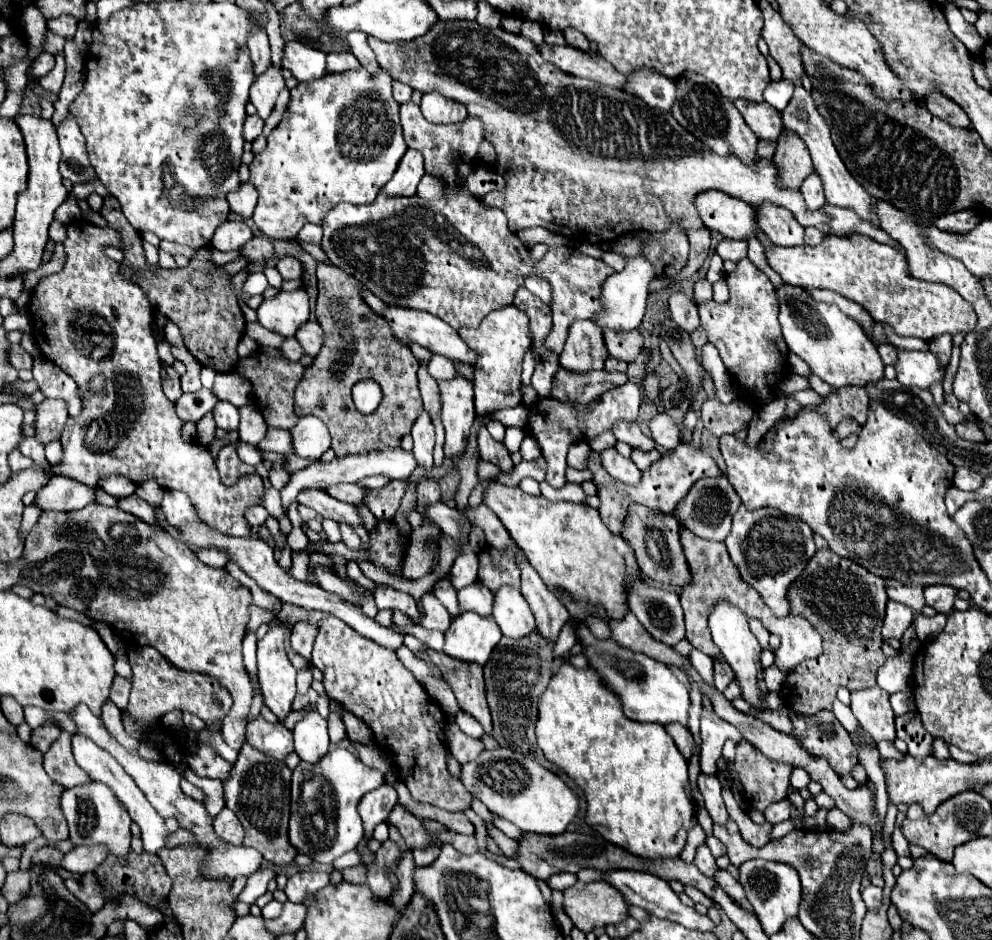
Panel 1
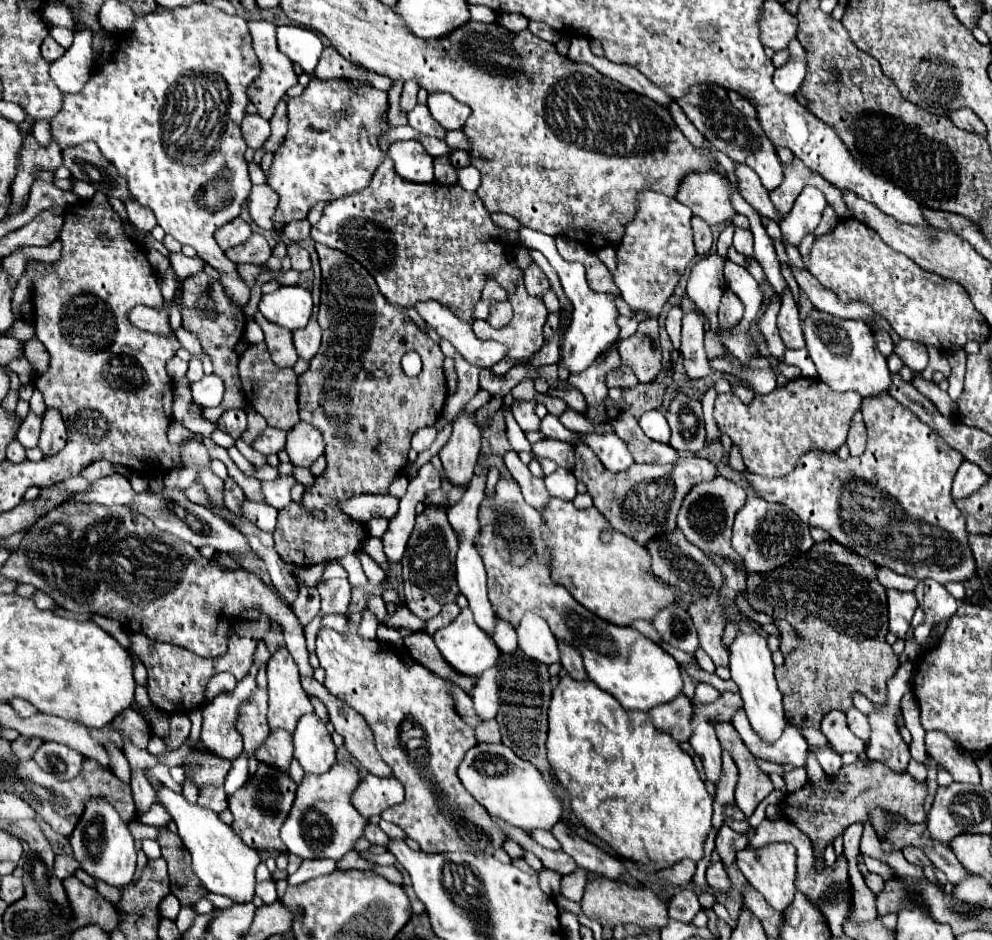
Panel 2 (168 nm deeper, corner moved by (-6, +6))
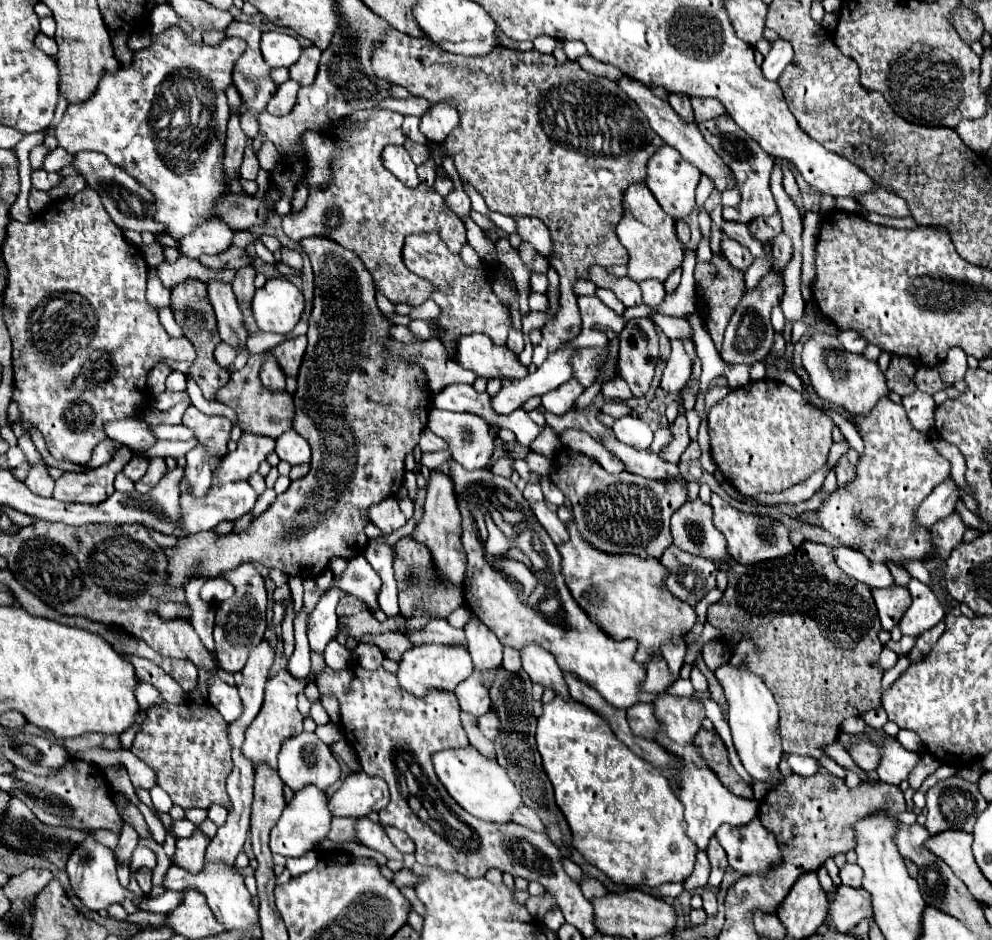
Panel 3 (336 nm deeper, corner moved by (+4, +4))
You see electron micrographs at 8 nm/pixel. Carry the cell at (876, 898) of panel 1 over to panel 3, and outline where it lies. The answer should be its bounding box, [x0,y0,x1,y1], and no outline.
[840,862,862,888]

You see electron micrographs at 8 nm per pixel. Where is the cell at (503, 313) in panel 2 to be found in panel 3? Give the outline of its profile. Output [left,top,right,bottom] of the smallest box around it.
[402,232,510,360]

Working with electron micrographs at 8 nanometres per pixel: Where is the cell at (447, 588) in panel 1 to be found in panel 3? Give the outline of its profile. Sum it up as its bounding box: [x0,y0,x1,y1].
[448,606,472,628]

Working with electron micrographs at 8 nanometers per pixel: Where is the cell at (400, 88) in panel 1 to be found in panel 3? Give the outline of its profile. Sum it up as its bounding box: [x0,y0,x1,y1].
[282,108,468,306]

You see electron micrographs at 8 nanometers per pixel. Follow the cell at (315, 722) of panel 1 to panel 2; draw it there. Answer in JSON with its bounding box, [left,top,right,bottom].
[294,712,336,774]

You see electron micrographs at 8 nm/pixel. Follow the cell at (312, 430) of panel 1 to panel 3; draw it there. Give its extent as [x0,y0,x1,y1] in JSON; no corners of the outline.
[276,430,310,466]

